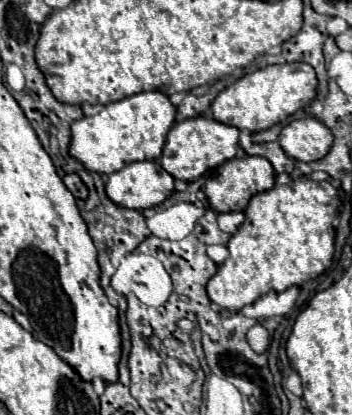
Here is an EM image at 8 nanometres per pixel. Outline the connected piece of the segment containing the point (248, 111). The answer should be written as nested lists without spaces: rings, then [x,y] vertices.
[[[285,63],[285,65],[267,65],[257,69],[231,87],[221,91],[211,105],[213,117],[221,123],[235,125],[237,129],[249,129],[251,133],[283,123],[303,105],[311,103],[317,95],[317,75],[309,63]]]

